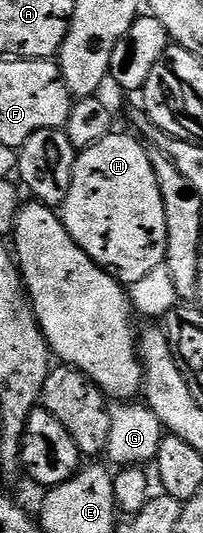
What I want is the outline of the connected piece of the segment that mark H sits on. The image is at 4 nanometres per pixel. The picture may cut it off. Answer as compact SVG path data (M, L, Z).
M113 133L97 141L97 145L89 145L76 154L73 181L69 185L69 193L61 208L61 218L69 237L96 265L115 276L120 283L134 285L153 272L153 269L165 263L167 257L165 201L161 201L157 173L153 173L153 165L147 156L148 148L134 134L131 134L132 136L119 134Z

